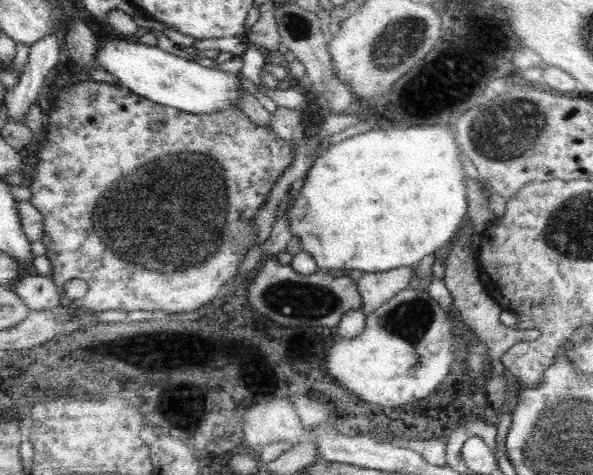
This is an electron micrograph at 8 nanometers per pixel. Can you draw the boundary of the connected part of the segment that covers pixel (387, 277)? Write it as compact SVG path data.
M400 266L383 272L366 272L357 282L357 289L363 299L362 311L367 315L385 302L389 302L393 296L397 296L401 290L409 287L414 267Z

